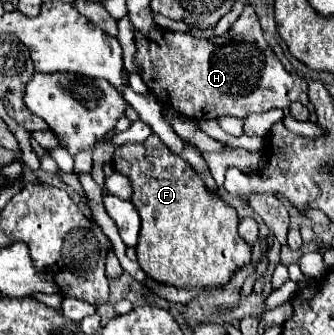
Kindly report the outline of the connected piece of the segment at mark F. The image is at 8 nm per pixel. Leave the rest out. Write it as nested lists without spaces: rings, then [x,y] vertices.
[[[157,135],[147,137],[141,145],[129,143],[115,149],[113,167],[133,183],[131,203],[141,215],[141,235],[135,249],[147,277],[181,289],[209,291],[225,287],[237,269],[249,265],[251,247],[237,233],[235,209],[209,193],[201,177],[161,145]]]

